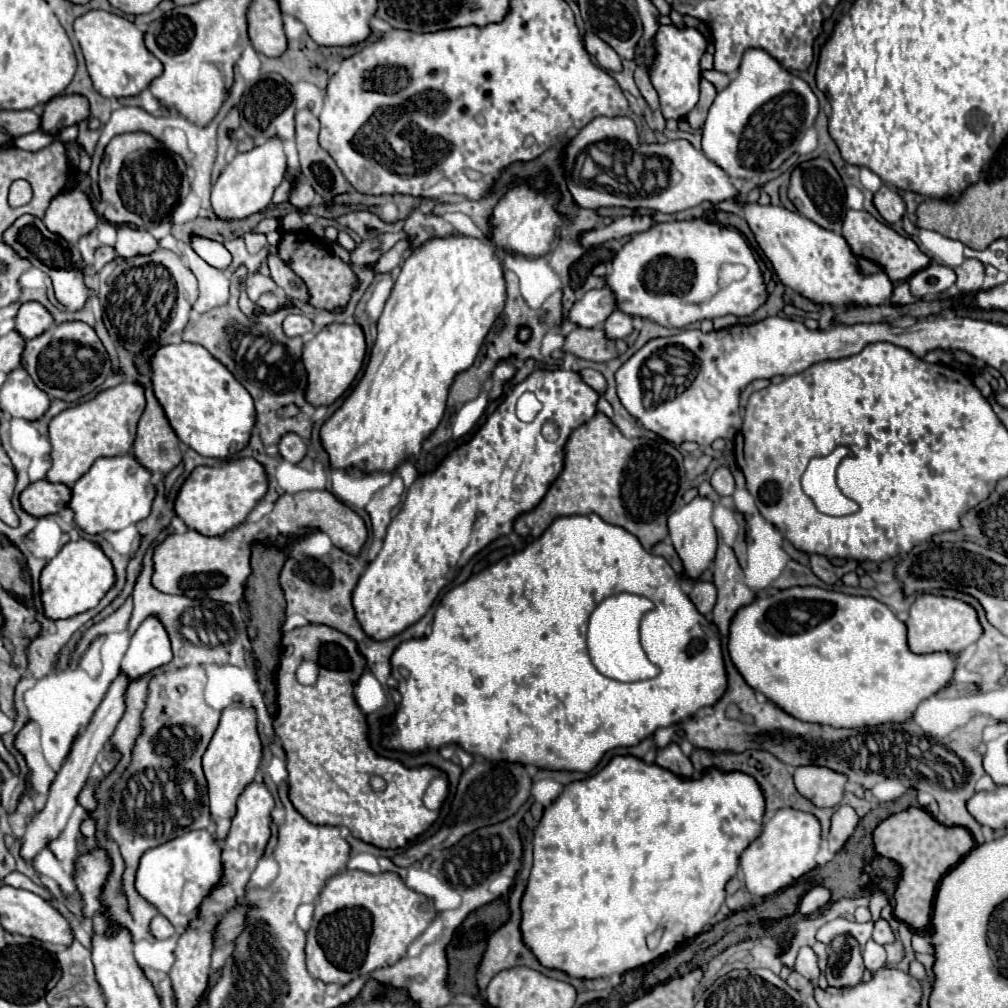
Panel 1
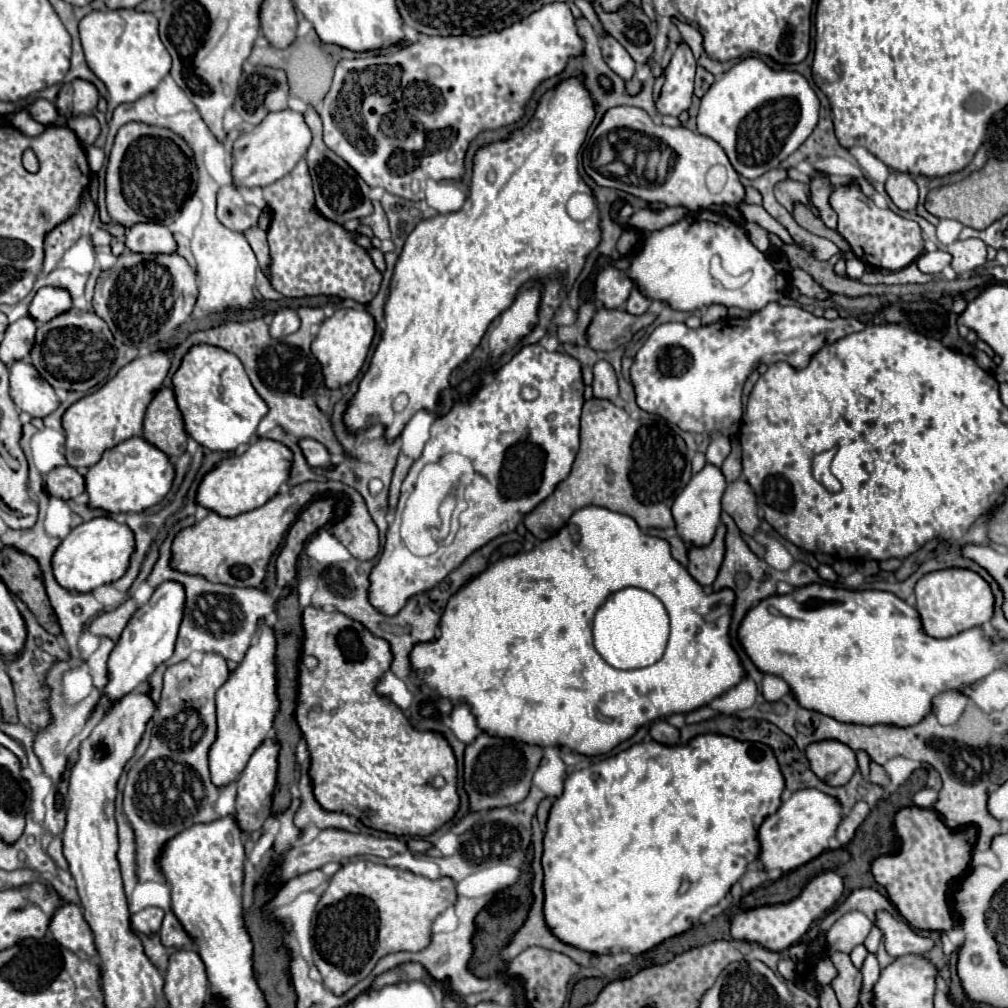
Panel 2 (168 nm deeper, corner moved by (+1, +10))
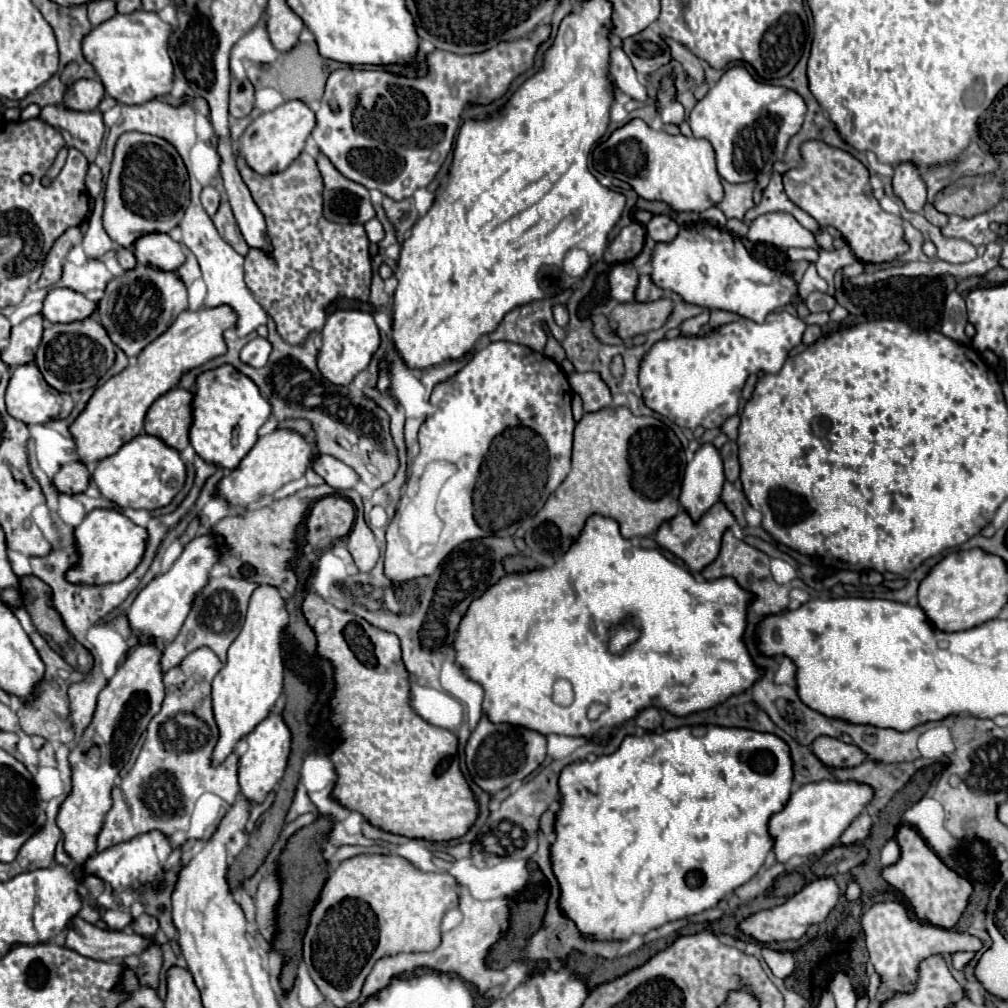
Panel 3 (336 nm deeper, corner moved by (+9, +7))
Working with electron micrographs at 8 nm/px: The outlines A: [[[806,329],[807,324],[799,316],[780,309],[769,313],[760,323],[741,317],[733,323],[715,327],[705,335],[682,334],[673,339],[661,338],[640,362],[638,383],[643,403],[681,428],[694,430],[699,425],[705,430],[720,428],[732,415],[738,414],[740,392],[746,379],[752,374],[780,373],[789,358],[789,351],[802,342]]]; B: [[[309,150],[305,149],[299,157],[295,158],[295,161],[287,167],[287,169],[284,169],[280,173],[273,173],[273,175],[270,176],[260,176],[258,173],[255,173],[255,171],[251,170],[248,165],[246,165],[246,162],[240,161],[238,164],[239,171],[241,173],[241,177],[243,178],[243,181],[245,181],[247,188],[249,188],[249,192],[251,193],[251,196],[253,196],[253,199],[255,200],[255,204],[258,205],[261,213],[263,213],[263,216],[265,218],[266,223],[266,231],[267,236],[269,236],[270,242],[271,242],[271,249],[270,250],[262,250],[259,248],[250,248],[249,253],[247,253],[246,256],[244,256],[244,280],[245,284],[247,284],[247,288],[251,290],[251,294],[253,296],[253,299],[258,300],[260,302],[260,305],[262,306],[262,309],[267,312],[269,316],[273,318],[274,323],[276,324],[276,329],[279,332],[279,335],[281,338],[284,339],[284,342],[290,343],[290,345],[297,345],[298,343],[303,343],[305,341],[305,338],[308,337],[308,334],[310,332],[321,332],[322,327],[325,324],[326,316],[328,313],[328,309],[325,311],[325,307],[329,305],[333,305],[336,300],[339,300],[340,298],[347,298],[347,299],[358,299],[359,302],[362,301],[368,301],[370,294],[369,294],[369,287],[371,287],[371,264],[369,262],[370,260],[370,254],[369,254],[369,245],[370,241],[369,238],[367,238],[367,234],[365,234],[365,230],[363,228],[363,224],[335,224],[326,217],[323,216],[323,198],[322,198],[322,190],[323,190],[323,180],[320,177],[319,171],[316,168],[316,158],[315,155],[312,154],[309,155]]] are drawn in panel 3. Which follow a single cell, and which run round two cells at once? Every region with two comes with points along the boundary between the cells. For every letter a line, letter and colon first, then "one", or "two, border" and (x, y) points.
A: one
B: one

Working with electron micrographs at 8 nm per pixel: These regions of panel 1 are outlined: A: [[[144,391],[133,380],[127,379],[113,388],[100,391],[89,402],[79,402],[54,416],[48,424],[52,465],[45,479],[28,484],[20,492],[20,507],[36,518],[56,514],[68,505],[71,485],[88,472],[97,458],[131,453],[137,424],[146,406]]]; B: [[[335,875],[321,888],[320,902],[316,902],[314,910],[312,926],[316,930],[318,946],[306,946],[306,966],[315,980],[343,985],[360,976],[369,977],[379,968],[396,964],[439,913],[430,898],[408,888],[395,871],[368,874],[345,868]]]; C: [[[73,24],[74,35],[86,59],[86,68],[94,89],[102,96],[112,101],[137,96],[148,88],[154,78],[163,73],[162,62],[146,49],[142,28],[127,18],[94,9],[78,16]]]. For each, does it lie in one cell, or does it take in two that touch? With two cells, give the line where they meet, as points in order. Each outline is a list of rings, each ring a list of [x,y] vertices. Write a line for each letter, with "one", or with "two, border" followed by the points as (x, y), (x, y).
A: two, border (45, 479), (52, 482), (65, 483), (70, 487)
B: one
C: one

